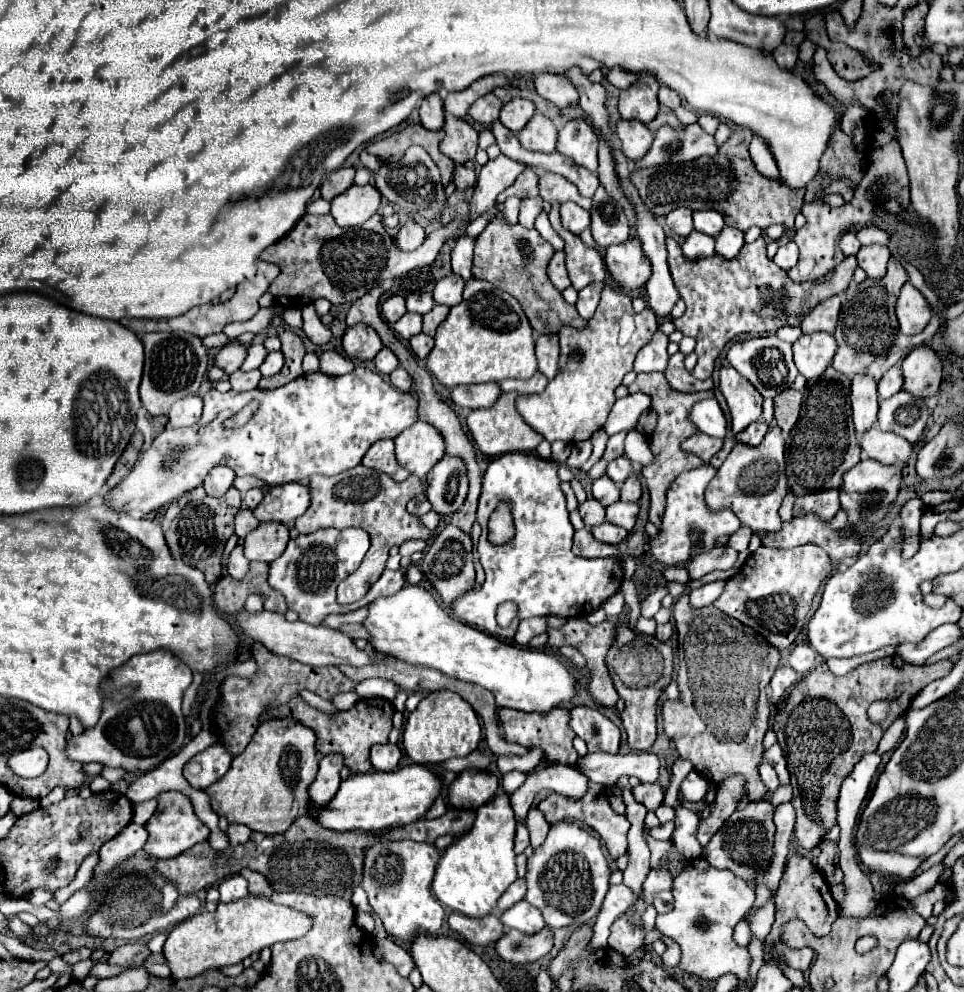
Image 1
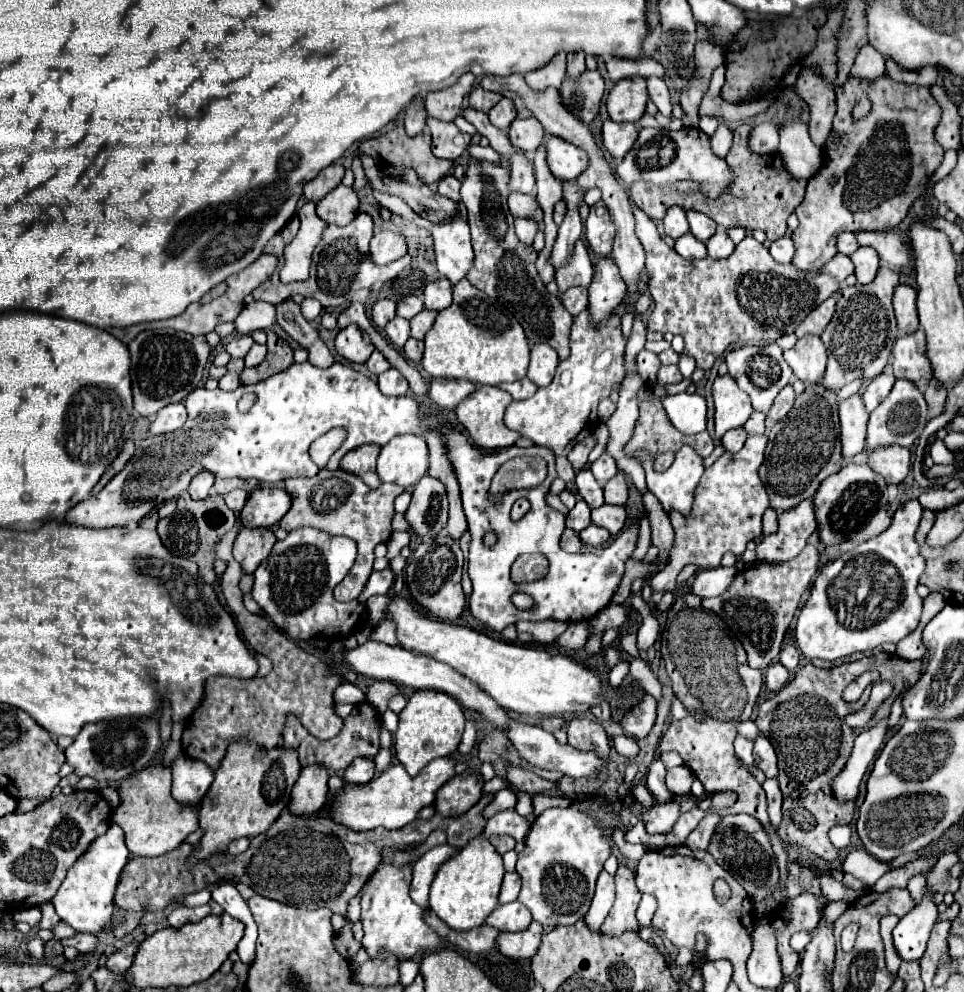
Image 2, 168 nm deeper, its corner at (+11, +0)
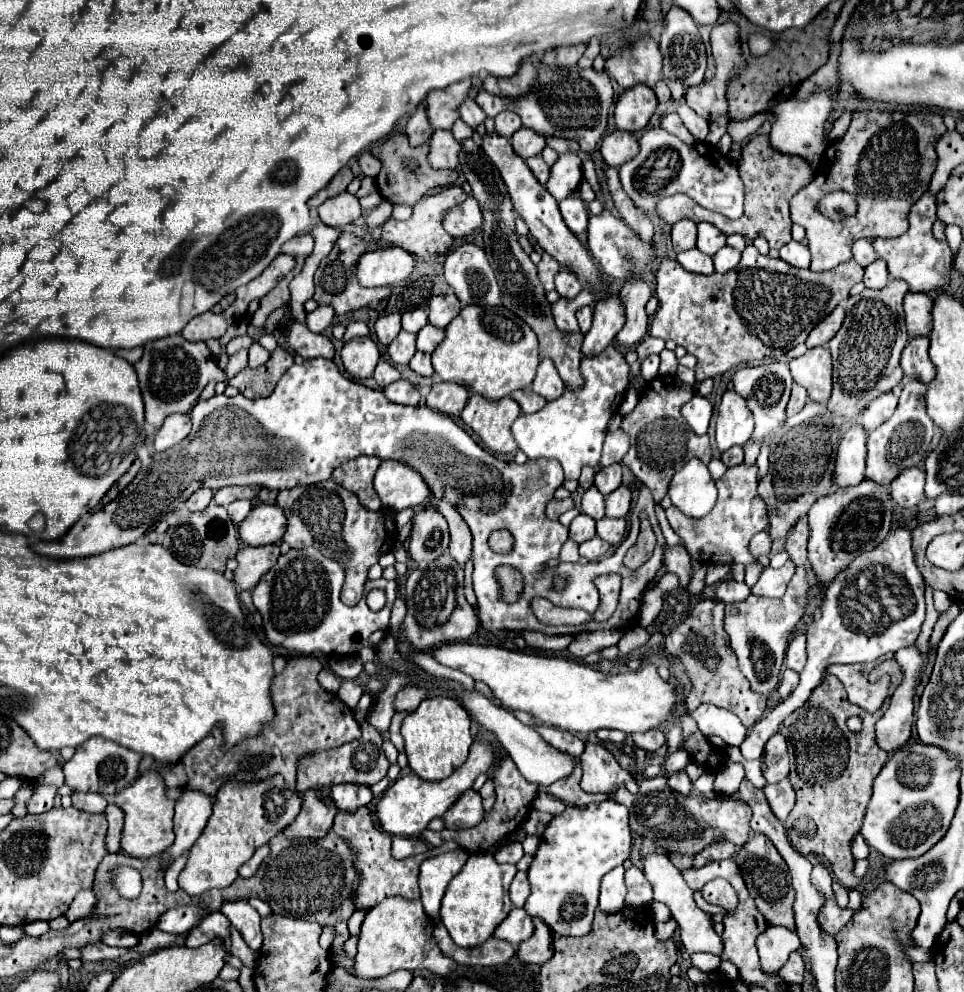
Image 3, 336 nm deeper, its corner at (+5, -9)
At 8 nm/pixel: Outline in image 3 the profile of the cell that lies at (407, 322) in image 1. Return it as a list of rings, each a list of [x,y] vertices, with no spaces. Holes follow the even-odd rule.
[[[400,331],[398,337],[388,345],[388,355],[394,363],[410,363],[412,355],[416,353],[416,335],[408,331]]]

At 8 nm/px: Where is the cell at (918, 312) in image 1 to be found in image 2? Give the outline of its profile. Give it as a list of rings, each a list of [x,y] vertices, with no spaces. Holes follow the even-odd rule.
[[[900,284],[894,292],[894,310],[896,310],[896,320],[898,328],[904,334],[916,332],[918,326],[918,312],[916,312],[916,290],[912,286]]]

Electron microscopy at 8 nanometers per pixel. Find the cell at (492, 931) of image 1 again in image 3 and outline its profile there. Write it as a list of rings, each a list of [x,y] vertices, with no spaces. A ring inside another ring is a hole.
[[[438,921],[434,927],[434,939],[438,943],[438,947],[444,951],[446,957],[454,959],[460,965],[480,965],[480,967],[492,967],[492,965],[502,965],[508,959],[514,957],[516,949],[514,945],[510,945],[508,941],[500,941],[500,939],[488,939],[488,943],[482,943],[482,947],[456,947],[456,943],[452,943],[448,931],[444,931],[444,925]]]

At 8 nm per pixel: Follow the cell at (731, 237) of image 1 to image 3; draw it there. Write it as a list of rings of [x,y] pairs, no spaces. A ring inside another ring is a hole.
[[[722,247],[716,255],[714,255],[714,269],[718,273],[726,273],[730,269],[734,269],[740,263],[740,251],[732,249],[732,247]]]

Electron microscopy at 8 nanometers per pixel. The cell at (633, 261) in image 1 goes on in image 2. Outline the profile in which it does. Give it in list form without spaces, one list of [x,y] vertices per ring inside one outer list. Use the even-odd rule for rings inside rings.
[[[602,258],[596,264],[594,280],[588,288],[588,314],[590,324],[598,326],[608,318],[626,296],[626,284],[622,282],[612,258]]]

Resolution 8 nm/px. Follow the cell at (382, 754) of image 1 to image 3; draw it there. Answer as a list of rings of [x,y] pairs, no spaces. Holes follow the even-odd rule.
[[[356,783],[334,785],[330,797],[336,803],[336,807],[344,811],[356,811],[358,807],[364,807],[374,799],[368,785],[356,785]]]

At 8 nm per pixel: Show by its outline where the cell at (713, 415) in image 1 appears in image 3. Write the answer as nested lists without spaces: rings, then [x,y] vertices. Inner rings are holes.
[[[694,395],[684,407],[682,407],[682,417],[686,423],[692,427],[696,435],[704,435],[708,431],[708,423],[712,417],[712,405],[706,397]]]

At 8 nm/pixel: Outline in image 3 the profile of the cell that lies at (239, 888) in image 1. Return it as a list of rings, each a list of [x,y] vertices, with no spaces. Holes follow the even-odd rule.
[[[238,899],[238,901],[224,901],[222,909],[220,909],[228,921],[240,931],[242,939],[246,941],[246,945],[252,951],[258,951],[262,947],[262,933],[260,933],[260,915],[258,911],[246,901],[246,899]]]

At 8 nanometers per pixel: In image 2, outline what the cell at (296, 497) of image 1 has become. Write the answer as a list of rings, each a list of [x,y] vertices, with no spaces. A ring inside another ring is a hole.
[[[278,486],[256,488],[240,510],[240,522],[246,528],[272,528],[284,518],[292,504],[290,494]]]

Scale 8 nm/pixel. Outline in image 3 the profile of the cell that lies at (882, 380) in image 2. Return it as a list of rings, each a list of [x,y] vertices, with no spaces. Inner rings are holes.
[[[892,391],[878,395],[878,397],[864,409],[864,413],[862,413],[862,417],[860,417],[864,429],[866,429],[866,431],[876,429],[880,423],[884,423],[888,417],[892,417],[896,405],[898,405],[898,397],[896,397]]]

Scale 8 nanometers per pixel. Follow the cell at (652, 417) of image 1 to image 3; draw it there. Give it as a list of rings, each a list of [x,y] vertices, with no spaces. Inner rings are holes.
[[[660,375],[650,381],[640,393],[636,409],[622,419],[622,429],[630,435],[630,451],[622,463],[634,473],[634,477],[652,491],[656,503],[660,503],[668,491],[672,475],[692,457],[710,463],[712,451],[708,435],[692,435],[692,429],[680,417],[680,407],[694,397],[694,387],[682,383],[676,375]]]

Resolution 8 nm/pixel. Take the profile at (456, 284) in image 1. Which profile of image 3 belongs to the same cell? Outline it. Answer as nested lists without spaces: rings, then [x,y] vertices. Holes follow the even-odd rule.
[[[454,293],[436,295],[428,303],[428,321],[436,327],[446,327],[460,313],[460,301]]]

